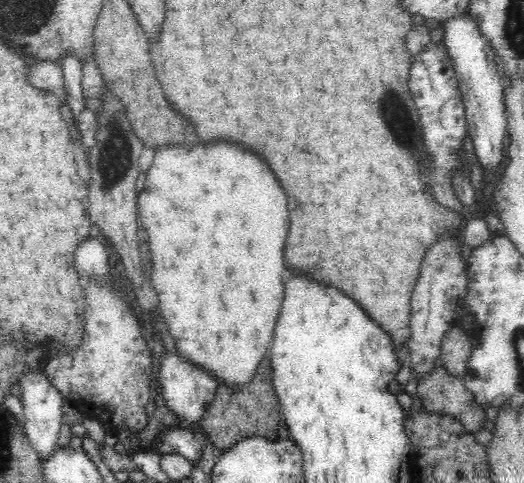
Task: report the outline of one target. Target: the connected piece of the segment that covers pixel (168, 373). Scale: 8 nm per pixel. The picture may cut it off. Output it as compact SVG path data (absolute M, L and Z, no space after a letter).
M178 350L164 352L160 358L160 386L166 406L174 412L178 418L185 424L190 425L198 423L204 414L205 407L213 399L216 392L217 380L212 372L196 366L194 362L187 360L185 356L180 355Z

